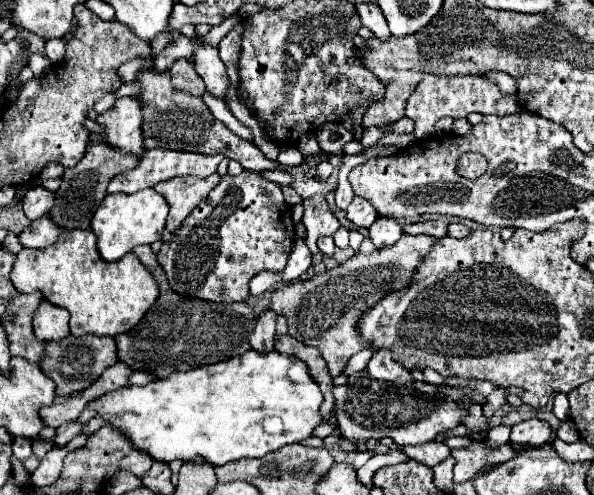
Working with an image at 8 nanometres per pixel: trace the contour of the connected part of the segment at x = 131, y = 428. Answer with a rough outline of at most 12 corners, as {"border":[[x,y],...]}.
{"border":[[277,350],[101,396],[155,460],[311,438],[321,388]]}

